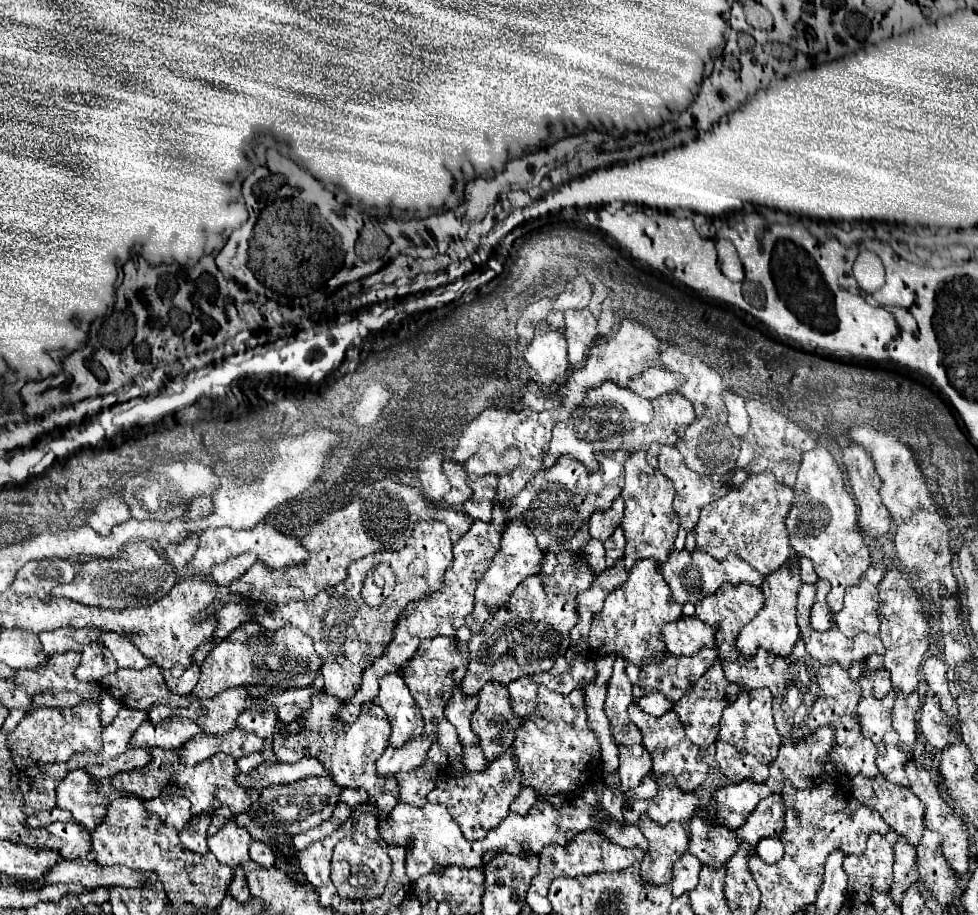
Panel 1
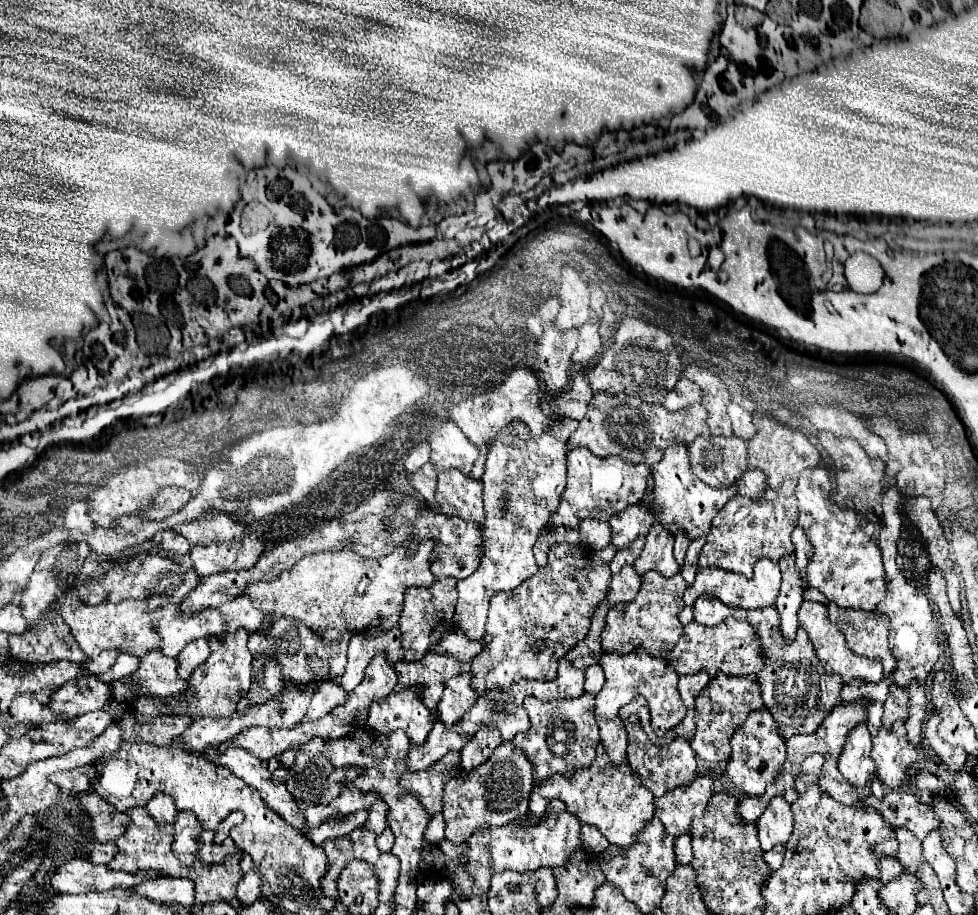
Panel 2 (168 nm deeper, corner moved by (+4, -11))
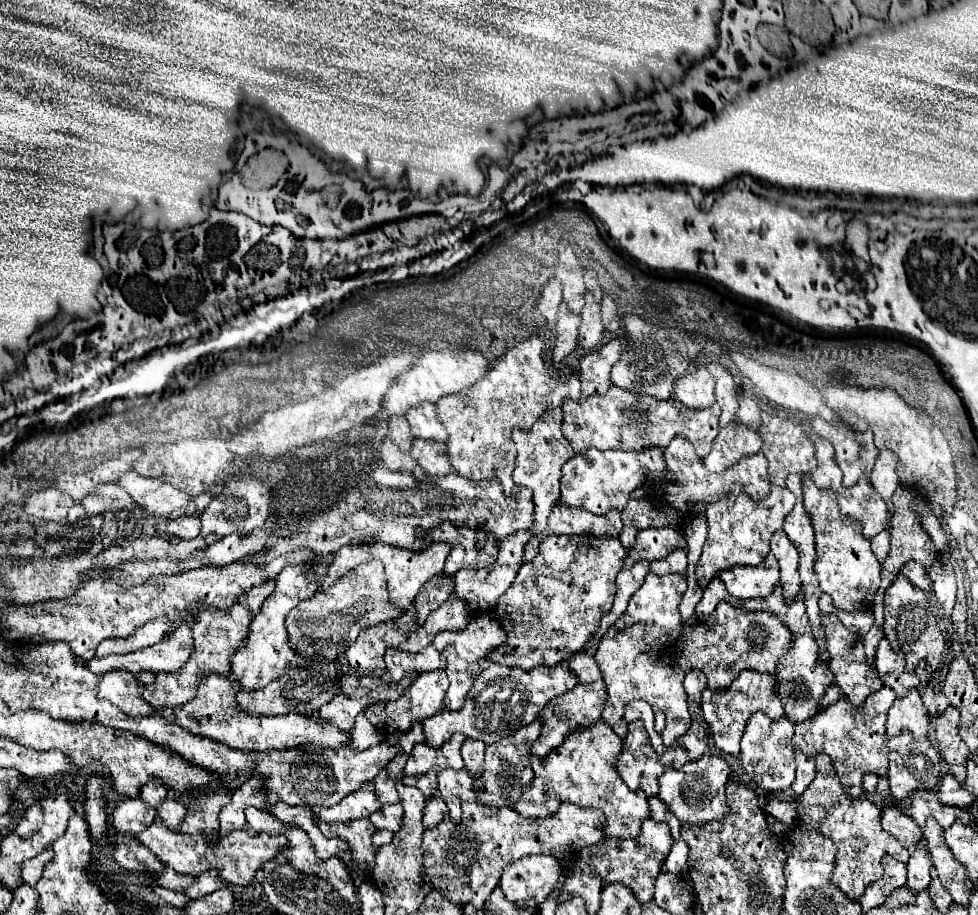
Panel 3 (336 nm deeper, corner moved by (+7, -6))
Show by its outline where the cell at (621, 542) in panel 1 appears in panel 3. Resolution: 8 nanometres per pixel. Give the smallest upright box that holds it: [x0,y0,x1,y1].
[623,526,687,568]

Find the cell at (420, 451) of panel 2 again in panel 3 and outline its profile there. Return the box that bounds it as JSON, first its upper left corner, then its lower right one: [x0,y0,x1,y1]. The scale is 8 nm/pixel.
[389,418,415,452]

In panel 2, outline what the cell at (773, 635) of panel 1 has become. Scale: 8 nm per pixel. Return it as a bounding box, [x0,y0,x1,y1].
[776,555,802,641]

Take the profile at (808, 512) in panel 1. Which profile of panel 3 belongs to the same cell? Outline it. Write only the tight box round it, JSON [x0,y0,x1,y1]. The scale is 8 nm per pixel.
[803,474,881,612]

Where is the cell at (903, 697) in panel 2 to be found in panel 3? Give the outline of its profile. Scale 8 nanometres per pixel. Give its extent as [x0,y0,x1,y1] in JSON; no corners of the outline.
[887,688,929,738]

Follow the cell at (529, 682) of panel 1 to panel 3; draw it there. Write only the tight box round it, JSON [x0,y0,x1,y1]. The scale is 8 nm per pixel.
[423,660,577,750]

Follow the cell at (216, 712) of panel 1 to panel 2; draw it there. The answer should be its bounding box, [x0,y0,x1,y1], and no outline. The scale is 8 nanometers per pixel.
[150,631,252,717]

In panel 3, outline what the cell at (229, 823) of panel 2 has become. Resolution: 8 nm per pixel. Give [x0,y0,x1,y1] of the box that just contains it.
[219,724,421,836]

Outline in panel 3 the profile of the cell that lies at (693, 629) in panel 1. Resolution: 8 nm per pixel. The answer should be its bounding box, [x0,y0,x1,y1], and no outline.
[677,602,793,690]

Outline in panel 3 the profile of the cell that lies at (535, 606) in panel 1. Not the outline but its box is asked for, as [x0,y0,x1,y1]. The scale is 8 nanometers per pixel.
[485,536,627,670]

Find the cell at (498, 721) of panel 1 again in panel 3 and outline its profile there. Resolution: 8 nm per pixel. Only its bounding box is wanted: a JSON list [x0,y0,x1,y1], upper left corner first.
[461,740,485,774]

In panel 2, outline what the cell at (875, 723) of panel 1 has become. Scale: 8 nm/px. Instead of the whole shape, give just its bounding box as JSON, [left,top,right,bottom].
[868,703,932,789]

